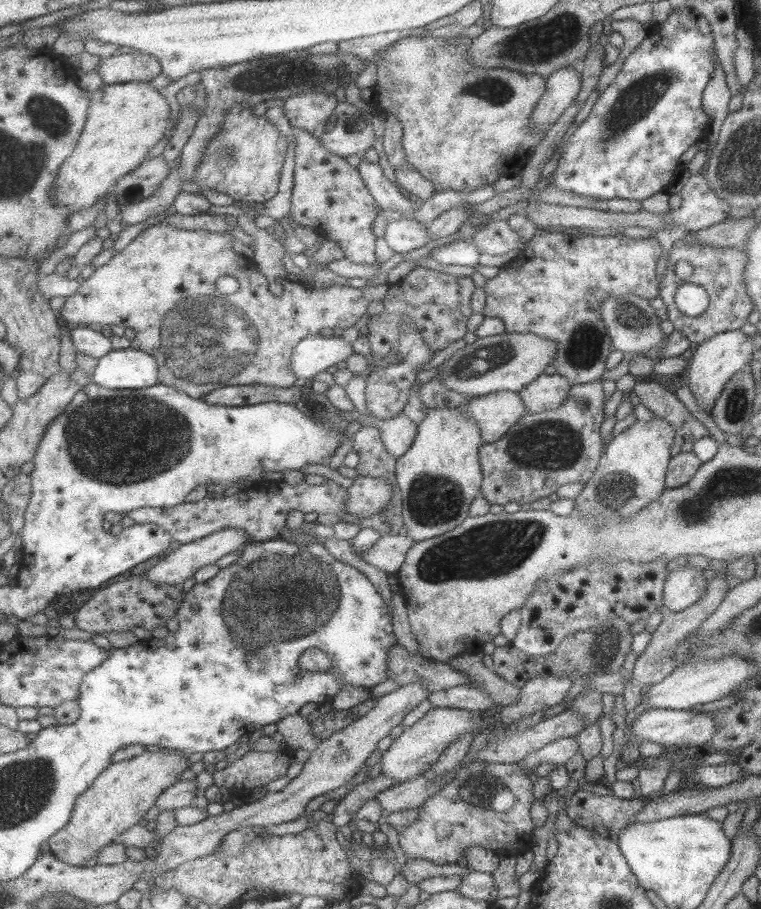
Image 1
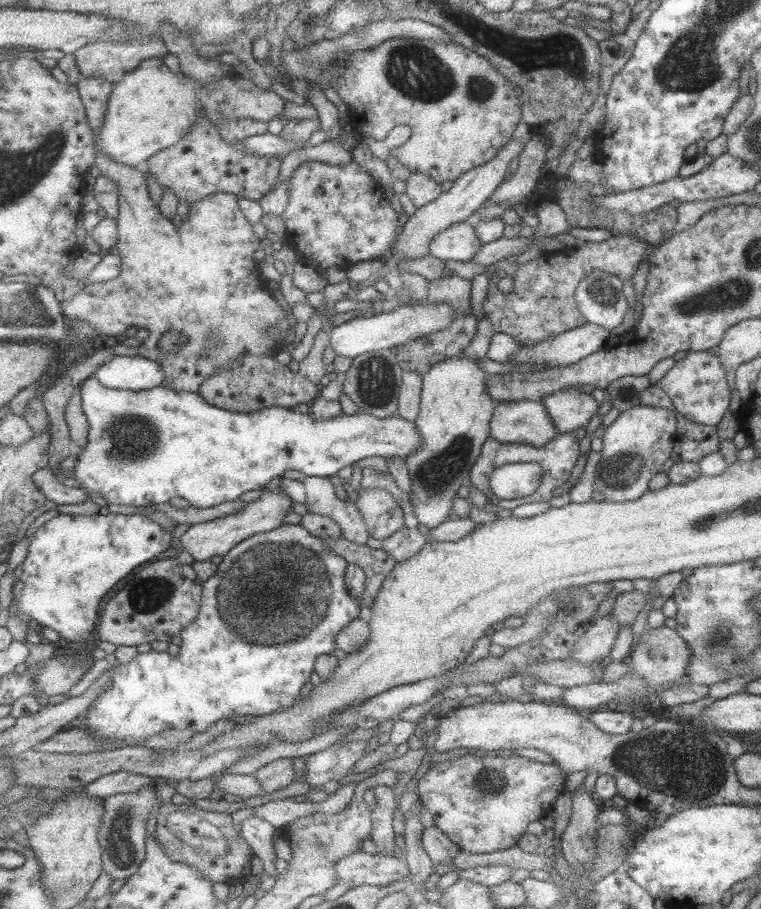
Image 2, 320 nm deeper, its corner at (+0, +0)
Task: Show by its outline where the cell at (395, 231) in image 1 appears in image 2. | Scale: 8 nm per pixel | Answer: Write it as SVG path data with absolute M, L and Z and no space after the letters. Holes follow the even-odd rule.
M467 222L453 224L428 242L428 254L439 260L469 261L480 250L482 242Z

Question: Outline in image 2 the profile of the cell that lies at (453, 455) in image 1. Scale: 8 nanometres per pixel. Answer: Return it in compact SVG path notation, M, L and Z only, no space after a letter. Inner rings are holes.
M461 354L436 362L422 374L419 410L413 422L415 430L419 432L421 446L415 453L407 455L404 462L411 480L411 491L407 496L413 513L417 522L428 529L435 528L447 519L446 516L451 517L452 500L457 498L459 487L469 481L469 470L479 456L483 442L488 438L495 400L489 396L485 388L487 375L479 367L478 359Z

